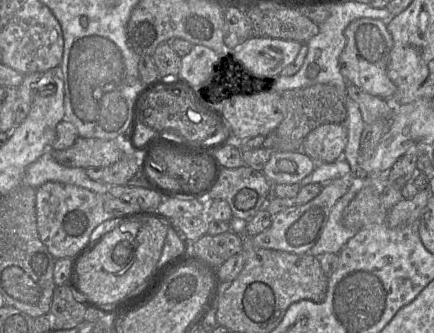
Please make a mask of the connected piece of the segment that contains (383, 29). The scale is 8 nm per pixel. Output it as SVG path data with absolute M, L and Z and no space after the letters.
M358 18L346 27L344 34L346 45L339 59L339 68L347 83L352 83L369 94L392 100L397 87L387 75L393 39L386 22L380 19Z

